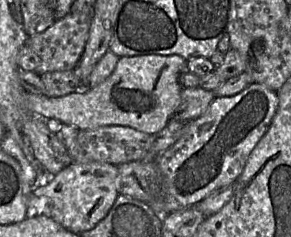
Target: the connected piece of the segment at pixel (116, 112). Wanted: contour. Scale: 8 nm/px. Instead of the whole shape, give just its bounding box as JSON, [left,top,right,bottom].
[25,55,186,134]

